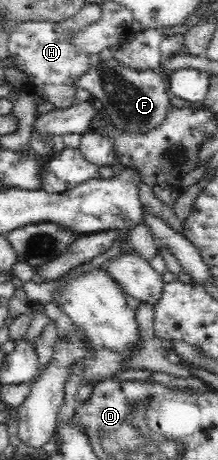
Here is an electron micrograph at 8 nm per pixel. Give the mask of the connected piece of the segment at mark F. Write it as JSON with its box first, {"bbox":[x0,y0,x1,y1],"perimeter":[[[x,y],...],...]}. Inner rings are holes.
{"bbox":[77,58,170,132],"perimeter":[[[117,58],[99,60],[85,75],[77,79],[77,86],[92,93],[93,100],[101,101],[106,118],[123,132],[143,132],[163,121],[170,108],[169,90],[165,75],[158,70],[136,70],[119,62]]]}

